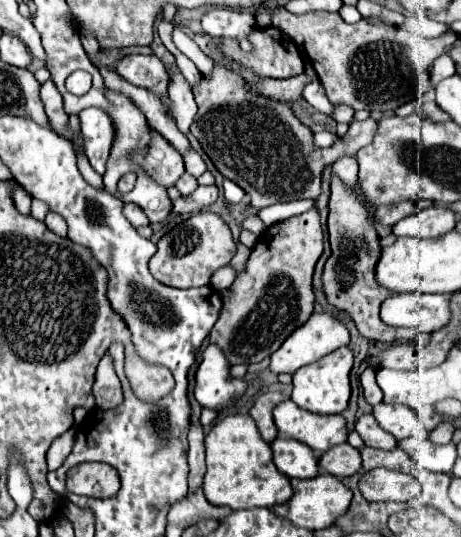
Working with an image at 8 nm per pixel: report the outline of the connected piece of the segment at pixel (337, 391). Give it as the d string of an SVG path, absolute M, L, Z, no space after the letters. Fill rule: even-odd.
M342 346L326 354L318 362L300 368L294 374L292 400L300 408L314 414L340 414L348 406L348 398L350 398L350 370L352 370L352 352L350 348Z

